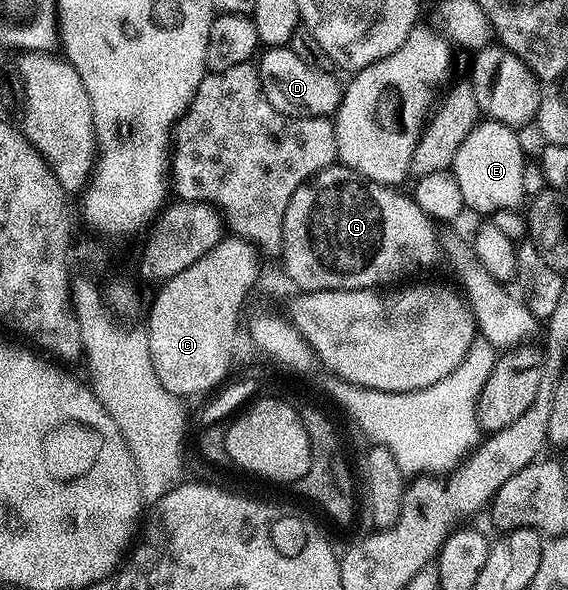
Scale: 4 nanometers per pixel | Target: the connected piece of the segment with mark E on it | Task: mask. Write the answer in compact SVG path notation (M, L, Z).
M485 118L477 122L462 145L458 145L450 170L458 181L458 189L462 189L462 201L469 212L477 211L484 217L491 217L498 209L516 209L521 206L520 202L525 202L522 185L526 168L524 147L516 135L519 134L513 128Z

